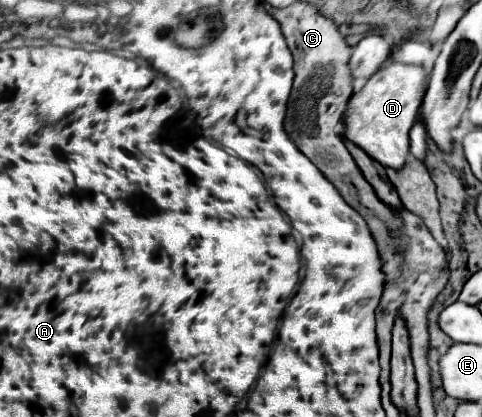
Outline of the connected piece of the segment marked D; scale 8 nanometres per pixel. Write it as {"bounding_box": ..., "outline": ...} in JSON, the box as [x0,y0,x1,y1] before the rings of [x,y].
{"bounding_box":[340,64,428,170],"outline":[[[386,64],[362,90],[354,92],[350,104],[340,120],[340,136],[362,148],[372,160],[380,162],[384,168],[400,170],[410,154],[408,132],[418,116],[424,92],[428,86],[428,72],[422,66],[412,64]]]}

